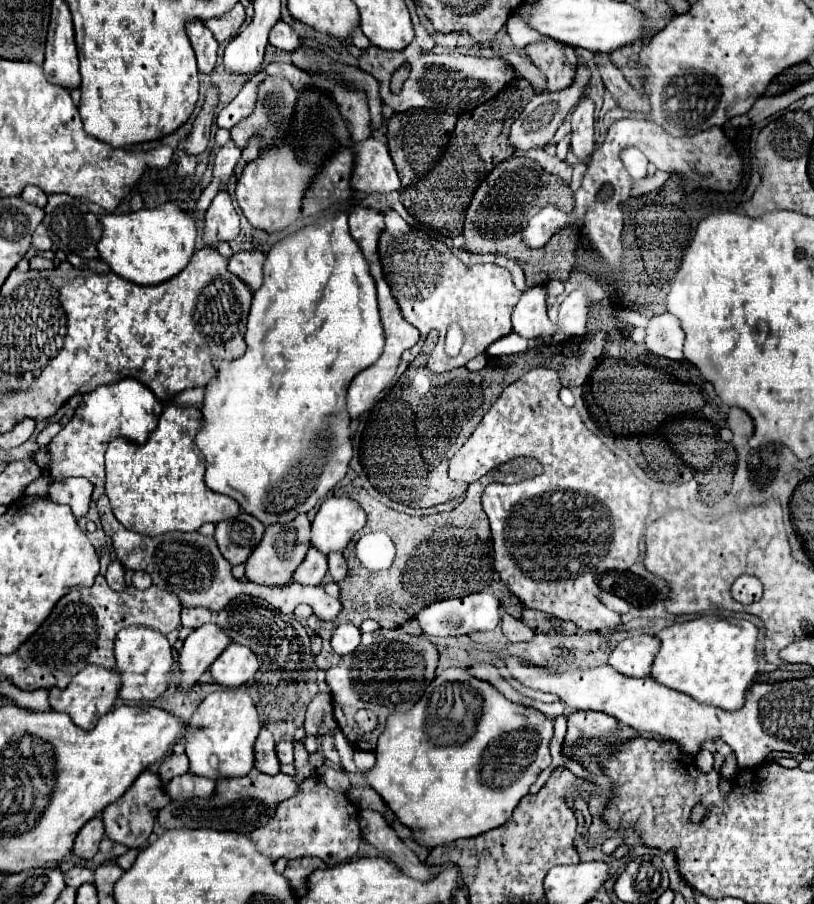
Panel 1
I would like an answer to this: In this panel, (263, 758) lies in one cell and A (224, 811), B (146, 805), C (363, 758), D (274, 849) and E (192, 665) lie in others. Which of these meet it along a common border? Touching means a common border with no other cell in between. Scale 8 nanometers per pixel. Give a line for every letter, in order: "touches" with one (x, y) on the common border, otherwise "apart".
A: touches (265, 773)
B: apart
C: apart
D: apart
E: apart

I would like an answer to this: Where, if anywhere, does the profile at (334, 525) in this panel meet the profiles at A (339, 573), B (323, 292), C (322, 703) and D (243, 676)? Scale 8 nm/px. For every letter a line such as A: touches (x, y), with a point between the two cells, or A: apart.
A: touches (334, 552)
B: touches (323, 499)
C: apart
D: apart

